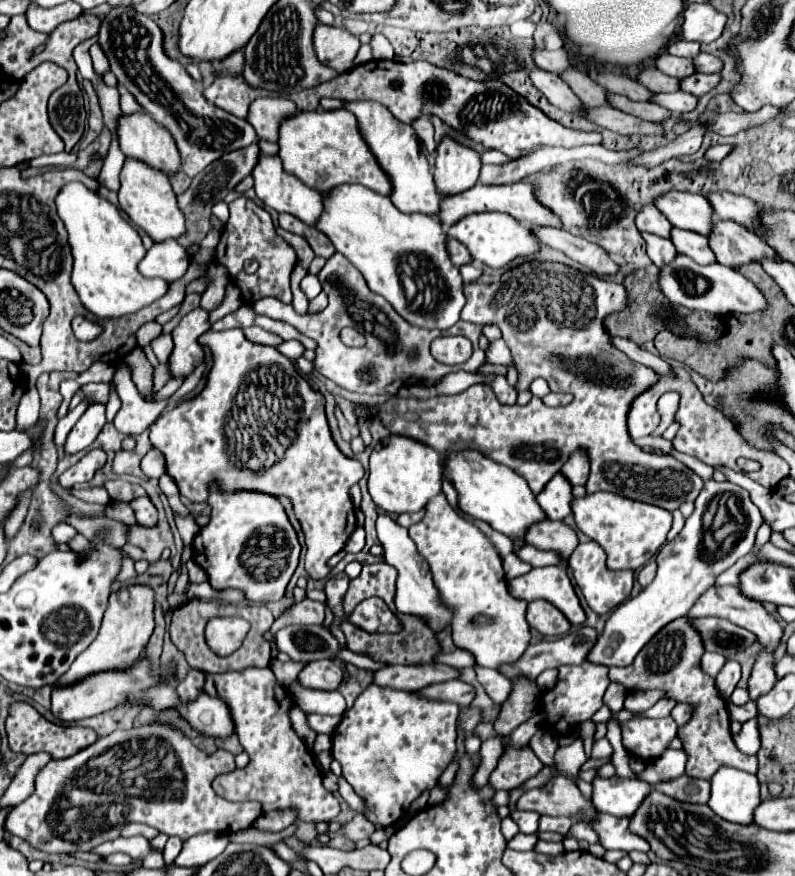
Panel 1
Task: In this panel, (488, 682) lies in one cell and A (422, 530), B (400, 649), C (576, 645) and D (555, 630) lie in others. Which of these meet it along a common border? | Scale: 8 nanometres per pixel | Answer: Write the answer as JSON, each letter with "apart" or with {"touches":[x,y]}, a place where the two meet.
{"A":{"touches":[484,666]},"B":"apart","C":{"touches":[502,674]},"D":"apart"}

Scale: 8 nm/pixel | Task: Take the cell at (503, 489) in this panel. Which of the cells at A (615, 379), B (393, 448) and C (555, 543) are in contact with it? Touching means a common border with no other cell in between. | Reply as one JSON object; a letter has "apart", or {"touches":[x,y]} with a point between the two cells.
{"A":{"touches":[496,462]},"B":{"touches":[442,469]},"C":{"touches":[530,525]}}

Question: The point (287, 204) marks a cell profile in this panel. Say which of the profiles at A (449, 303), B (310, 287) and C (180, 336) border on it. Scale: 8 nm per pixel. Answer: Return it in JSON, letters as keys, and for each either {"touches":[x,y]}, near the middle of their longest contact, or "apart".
{"A":{"touches":[321,210]},"B":"apart","C":"apart"}

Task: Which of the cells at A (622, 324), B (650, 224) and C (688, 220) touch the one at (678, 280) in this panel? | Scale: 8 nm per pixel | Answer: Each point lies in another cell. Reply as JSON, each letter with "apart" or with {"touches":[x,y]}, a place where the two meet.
{"A":{"touches":[680,304]},"B":"apart","C":"apart"}

